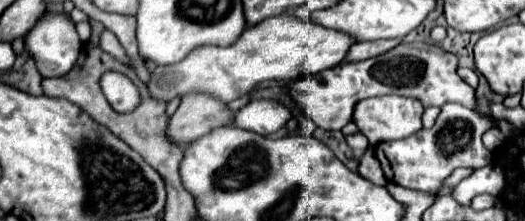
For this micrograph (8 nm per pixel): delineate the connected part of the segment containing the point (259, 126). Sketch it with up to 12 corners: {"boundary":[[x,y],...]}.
{"boundary":[[252,99],[234,113],[240,129],[272,135],[290,109],[274,99]]}

